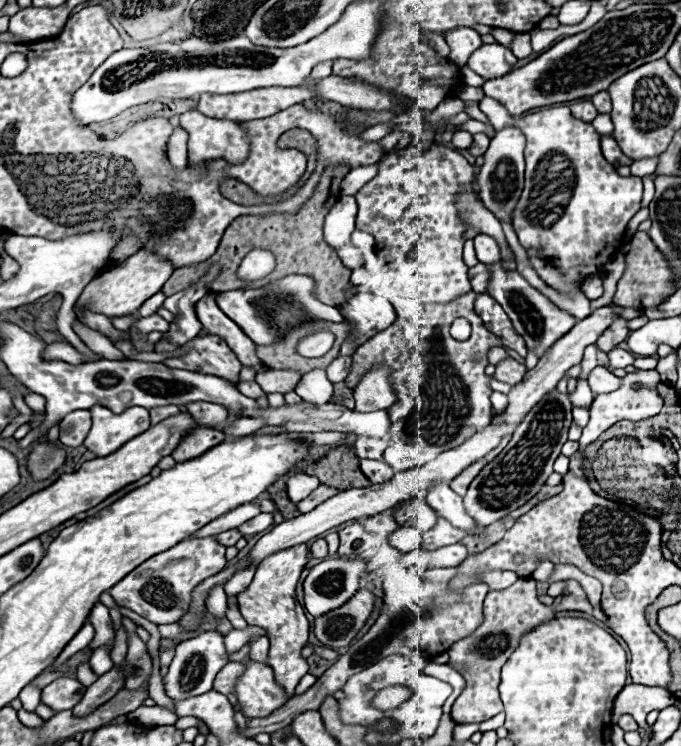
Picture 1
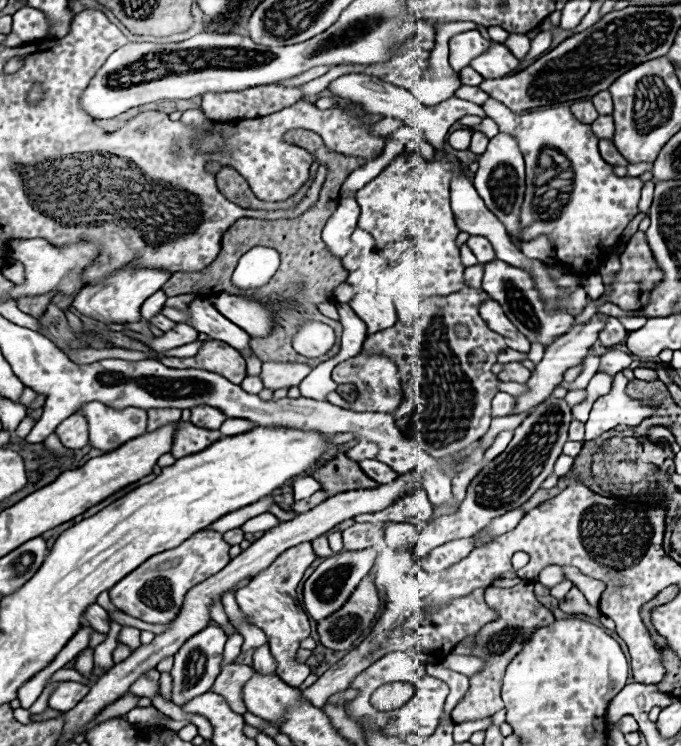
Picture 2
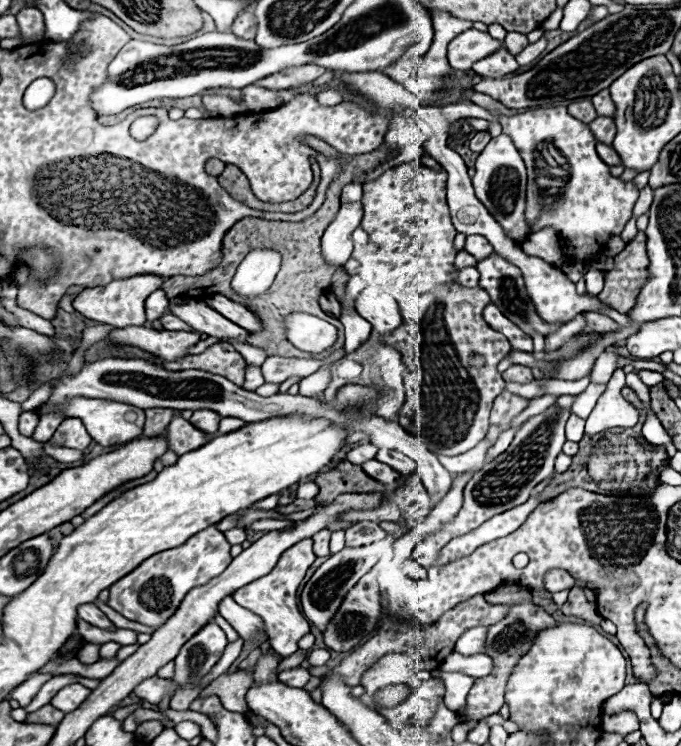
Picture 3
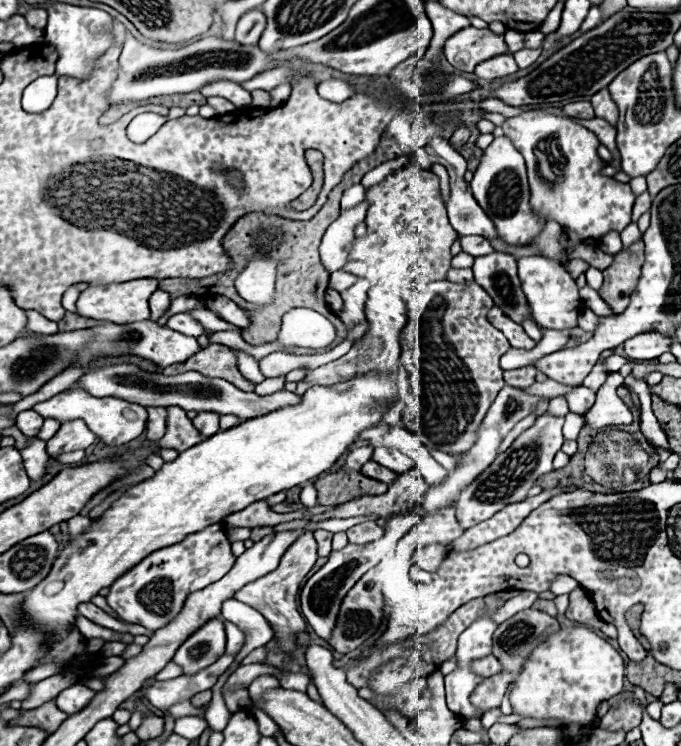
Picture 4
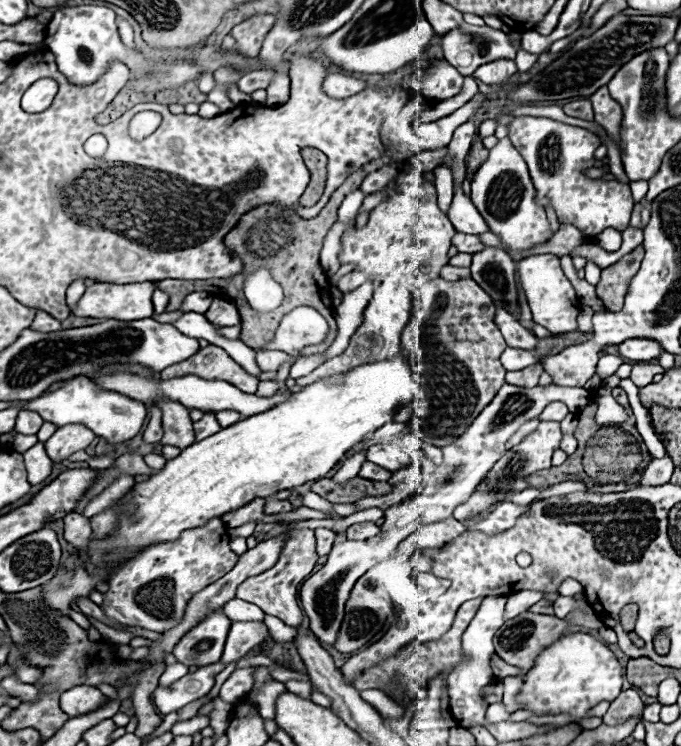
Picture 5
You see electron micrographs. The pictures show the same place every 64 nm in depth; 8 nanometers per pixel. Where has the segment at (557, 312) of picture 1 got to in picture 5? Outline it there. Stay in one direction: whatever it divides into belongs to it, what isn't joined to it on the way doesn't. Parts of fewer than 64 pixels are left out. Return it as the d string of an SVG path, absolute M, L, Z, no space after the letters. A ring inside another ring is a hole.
M484 248L472 256L472 278L484 288L494 300L504 302L508 312L520 312L518 286L516 286L516 264L512 256L500 248Z

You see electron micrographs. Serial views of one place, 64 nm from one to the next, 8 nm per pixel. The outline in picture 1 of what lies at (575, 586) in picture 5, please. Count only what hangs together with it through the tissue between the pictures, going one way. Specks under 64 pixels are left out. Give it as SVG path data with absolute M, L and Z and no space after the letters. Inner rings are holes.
M542 560L542 562L538 562L532 578L538 580L538 582L546 582L546 578L548 578L550 572L552 572L552 568L554 568L554 564L550 564L550 560Z

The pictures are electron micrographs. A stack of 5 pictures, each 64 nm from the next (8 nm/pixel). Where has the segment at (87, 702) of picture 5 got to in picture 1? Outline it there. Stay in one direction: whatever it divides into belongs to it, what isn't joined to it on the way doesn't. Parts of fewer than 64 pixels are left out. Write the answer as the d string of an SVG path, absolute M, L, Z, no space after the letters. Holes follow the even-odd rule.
M60 676L42 688L40 700L42 704L50 706L54 712L62 712L62 710L72 710L74 704L78 704L78 700L82 698L82 692L86 692L86 688L78 680L70 676Z

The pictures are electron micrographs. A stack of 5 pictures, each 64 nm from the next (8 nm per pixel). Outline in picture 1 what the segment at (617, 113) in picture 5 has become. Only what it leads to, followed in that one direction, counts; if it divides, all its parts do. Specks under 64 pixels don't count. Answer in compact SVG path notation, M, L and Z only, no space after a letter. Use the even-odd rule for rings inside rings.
M598 92L598 94L594 94L594 96L592 96L592 104L596 106L596 110L598 110L600 114L608 114L608 112L612 110L608 92Z

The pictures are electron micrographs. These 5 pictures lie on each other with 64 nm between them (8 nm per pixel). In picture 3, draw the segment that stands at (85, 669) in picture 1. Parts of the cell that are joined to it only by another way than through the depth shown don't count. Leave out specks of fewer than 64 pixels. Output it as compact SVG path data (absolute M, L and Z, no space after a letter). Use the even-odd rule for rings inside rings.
M86 643L80 649L80 656L78 652L76 657L81 663L85 665L93 664L99 660L99 648L100 648L100 645L98 644Z

